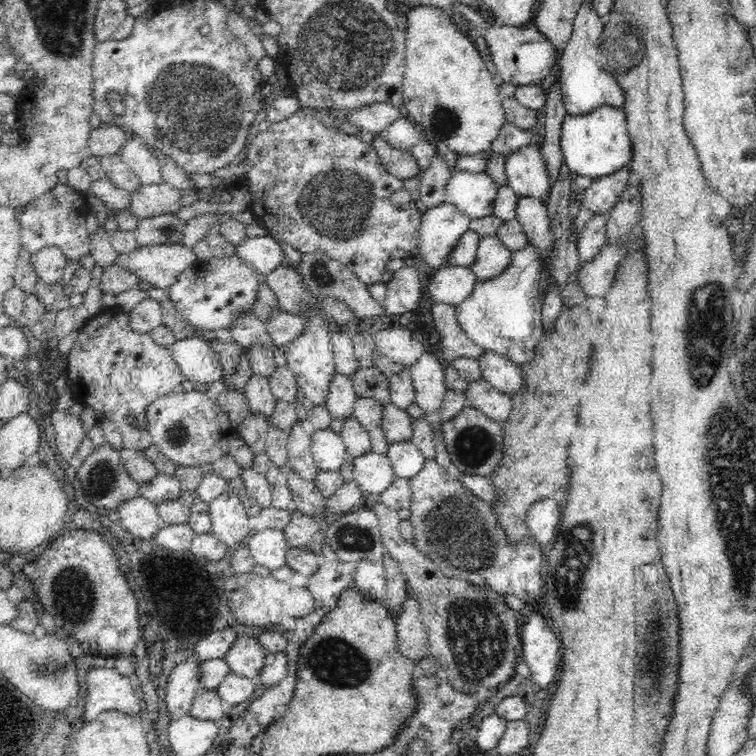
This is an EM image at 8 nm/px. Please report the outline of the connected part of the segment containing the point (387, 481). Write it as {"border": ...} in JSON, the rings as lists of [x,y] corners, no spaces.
{"border":[[[370,450],[353,457],[352,461],[354,474],[352,480],[370,500],[382,494],[396,477],[385,454]]]}

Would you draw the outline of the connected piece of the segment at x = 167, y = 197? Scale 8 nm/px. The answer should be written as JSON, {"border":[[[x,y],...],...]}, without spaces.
{"border":[[[142,184],[131,192],[131,202],[127,211],[140,218],[152,218],[159,214],[179,213],[180,191],[168,184]]]}

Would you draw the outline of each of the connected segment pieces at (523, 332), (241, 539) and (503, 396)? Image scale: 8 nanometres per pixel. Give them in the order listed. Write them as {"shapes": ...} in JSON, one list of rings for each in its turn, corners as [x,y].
{"shapes":[[[[528,242],[520,250],[511,252],[510,264],[497,276],[487,281],[476,281],[470,296],[455,306],[456,319],[474,344],[506,357],[521,365],[534,358],[545,329],[539,280],[542,276],[540,251]]],[[[226,490],[209,503],[208,517],[212,522],[212,533],[226,547],[246,543],[252,532],[252,519],[247,515],[240,497]]],[[[487,380],[469,382],[464,393],[468,404],[491,420],[504,422],[510,416],[511,395],[496,390]]]]}

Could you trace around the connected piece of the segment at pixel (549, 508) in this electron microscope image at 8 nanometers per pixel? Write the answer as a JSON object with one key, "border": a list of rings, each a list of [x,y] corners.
{"border":[[[545,497],[536,502],[526,518],[530,536],[541,546],[548,545],[558,536],[558,524],[562,518],[563,502],[558,499]]]}

